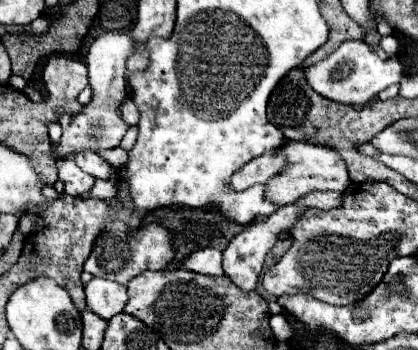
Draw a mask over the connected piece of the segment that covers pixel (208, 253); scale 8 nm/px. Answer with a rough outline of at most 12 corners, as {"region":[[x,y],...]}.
{"region":[[200,248],[181,268],[224,276],[222,252]]}

